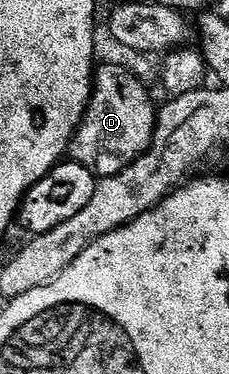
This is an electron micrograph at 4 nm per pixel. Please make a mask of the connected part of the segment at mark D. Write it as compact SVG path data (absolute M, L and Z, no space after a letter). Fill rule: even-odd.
M102 64L95 69L92 96L84 110L84 120L67 150L71 163L86 166L97 178L118 174L147 152L152 144L158 111L157 101L152 101L147 86L130 69L120 64Z

